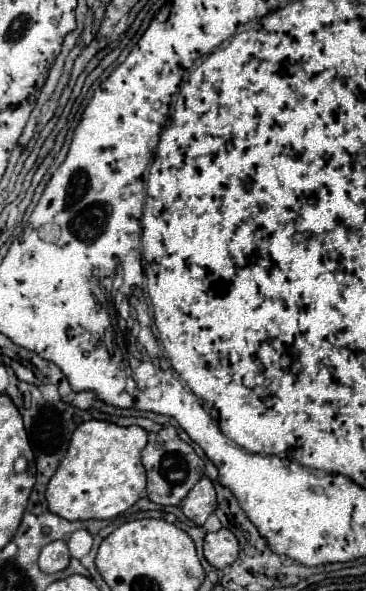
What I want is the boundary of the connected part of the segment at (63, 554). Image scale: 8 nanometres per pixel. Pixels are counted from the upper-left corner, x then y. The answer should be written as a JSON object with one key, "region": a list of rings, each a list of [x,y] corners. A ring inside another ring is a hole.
{"region":[[[54,540],[54,542],[46,544],[38,558],[40,570],[48,572],[48,574],[64,570],[68,566],[68,562],[70,562],[70,552],[68,552],[64,540]]]}

